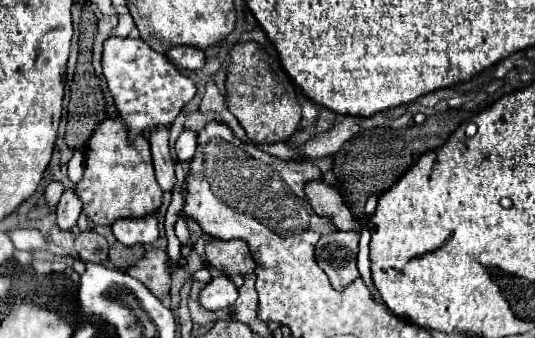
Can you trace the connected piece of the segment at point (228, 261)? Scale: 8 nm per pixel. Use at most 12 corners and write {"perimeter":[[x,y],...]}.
{"perimeter":[[212,240],[206,258],[224,276],[256,268],[242,240]]}

